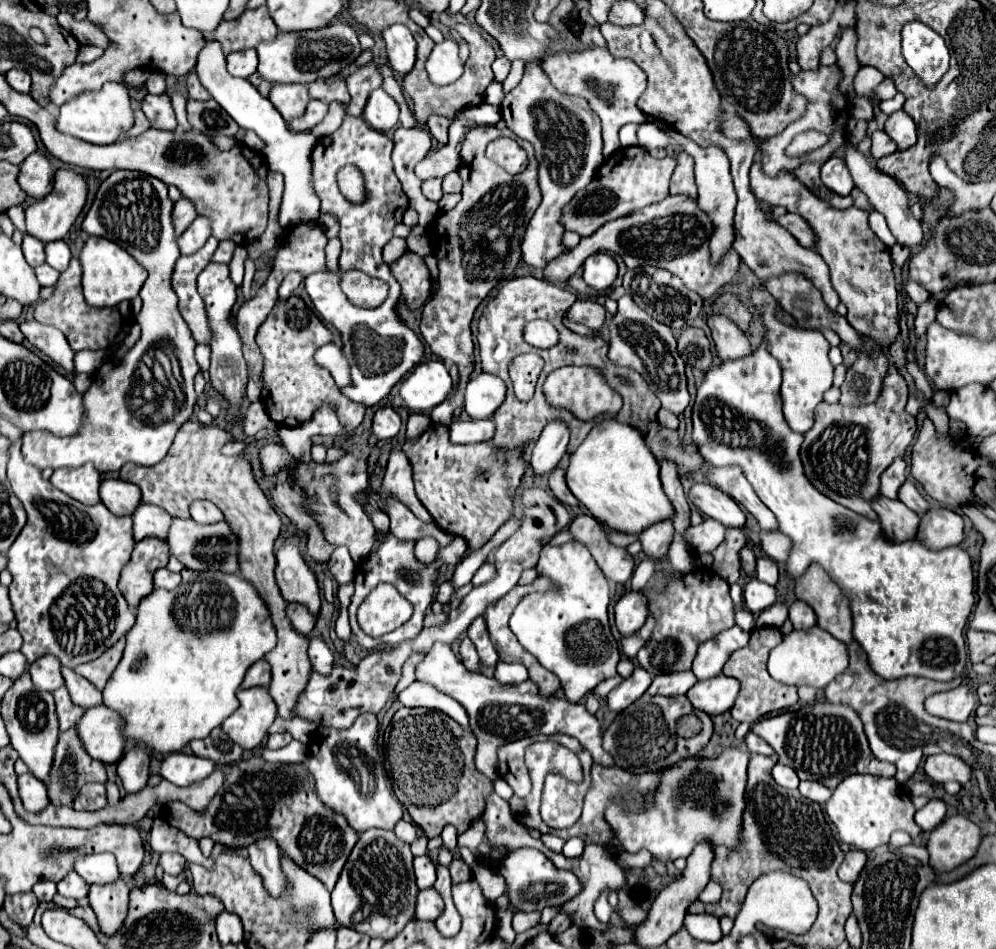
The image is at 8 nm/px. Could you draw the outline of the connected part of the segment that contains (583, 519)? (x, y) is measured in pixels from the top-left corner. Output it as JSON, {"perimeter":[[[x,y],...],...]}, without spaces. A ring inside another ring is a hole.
{"perimeter":[[[581,514],[573,518],[573,522],[569,524],[569,534],[573,536],[573,540],[589,548],[591,556],[609,580],[623,584],[631,578],[635,568],[631,554],[627,554],[625,548],[615,548],[613,544],[609,544],[603,526],[593,516]]]}

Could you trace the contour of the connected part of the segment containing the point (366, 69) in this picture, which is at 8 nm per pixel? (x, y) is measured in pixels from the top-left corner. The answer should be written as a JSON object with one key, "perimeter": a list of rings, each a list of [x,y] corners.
{"perimeter":[[[375,64],[361,66],[355,74],[347,78],[347,88],[351,94],[351,100],[347,104],[349,116],[363,116],[365,100],[369,98],[369,92],[377,90],[381,86],[381,74]]]}

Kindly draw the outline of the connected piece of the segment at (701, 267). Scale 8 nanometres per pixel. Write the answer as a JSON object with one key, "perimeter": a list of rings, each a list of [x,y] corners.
{"perimeter":[[[667,196],[663,202],[651,204],[647,208],[635,210],[625,218],[617,218],[605,226],[601,226],[593,236],[587,236],[569,250],[567,254],[555,258],[543,270],[543,278],[549,282],[567,282],[577,268],[585,262],[587,256],[597,252],[621,254],[623,262],[629,268],[641,266],[657,266],[671,270],[681,278],[685,288],[697,292],[701,298],[713,296],[723,284],[727,284],[739,268],[739,256],[735,250],[725,254],[725,260],[719,266],[711,266],[709,262],[709,236],[713,232],[713,224],[705,212],[699,210],[697,202],[687,196]]]}

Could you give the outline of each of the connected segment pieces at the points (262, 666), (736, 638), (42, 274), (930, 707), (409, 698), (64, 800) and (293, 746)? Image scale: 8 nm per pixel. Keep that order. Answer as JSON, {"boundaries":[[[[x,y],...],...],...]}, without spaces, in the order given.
{"boundaries":[[[[257,660],[245,674],[245,680],[241,688],[253,688],[253,686],[267,686],[271,682],[271,668],[267,660]]],[[[733,626],[717,634],[713,640],[699,644],[697,656],[693,660],[693,674],[699,680],[707,680],[707,678],[721,674],[721,668],[725,666],[731,652],[743,648],[747,640],[749,640],[749,634],[743,632],[739,626]]],[[[41,264],[35,268],[35,274],[37,274],[37,280],[41,282],[41,286],[55,286],[57,278],[59,278],[59,272],[53,270],[49,264]]],[[[957,686],[949,692],[933,694],[925,700],[925,708],[929,714],[953,722],[967,722],[967,718],[977,710],[977,696],[967,686]]],[[[413,682],[399,694],[399,702],[403,706],[425,706],[431,710],[441,710],[447,716],[451,716],[455,722],[459,722],[463,728],[469,728],[469,718],[467,718],[465,708],[461,708],[461,704],[457,704],[457,700],[441,694],[439,690],[435,690],[429,684]]],[[[69,728],[65,734],[59,734],[59,742],[55,748],[55,758],[53,758],[53,768],[49,772],[49,784],[47,784],[47,792],[49,792],[49,800],[55,806],[71,806],[71,802],[75,800],[77,792],[89,784],[89,782],[105,782],[107,774],[105,774],[105,764],[99,760],[93,760],[85,750],[83,744],[77,736],[77,728]]],[[[293,740],[289,742],[285,748],[281,750],[265,750],[263,752],[263,758],[269,760],[269,762],[303,762],[307,756],[307,746]]]]}

